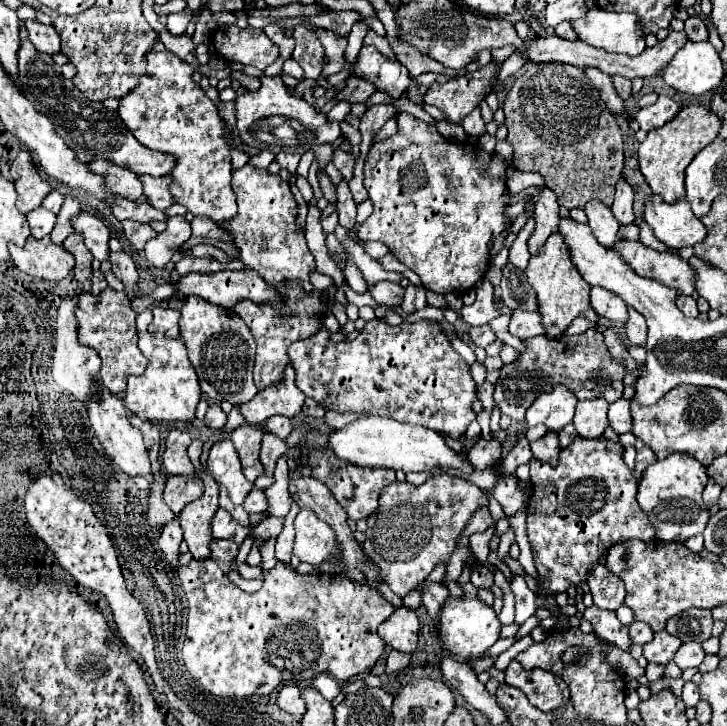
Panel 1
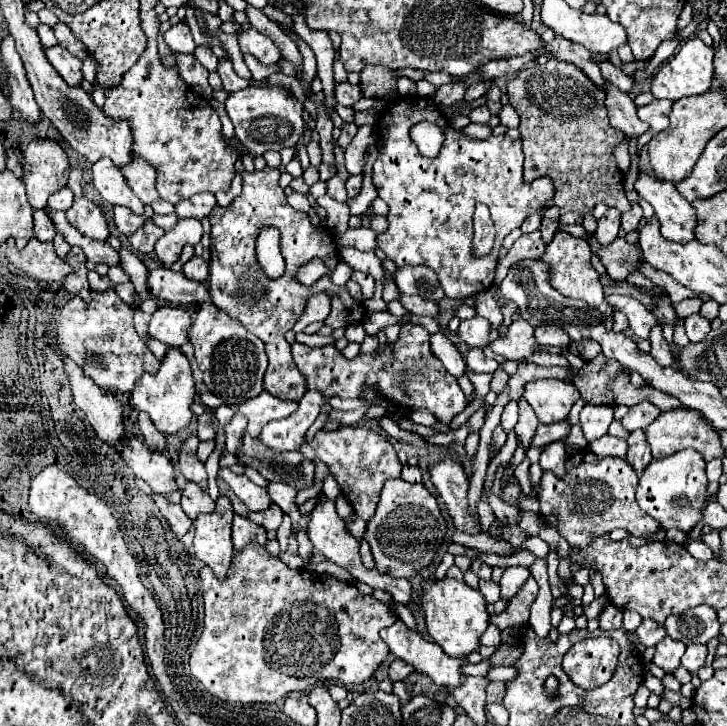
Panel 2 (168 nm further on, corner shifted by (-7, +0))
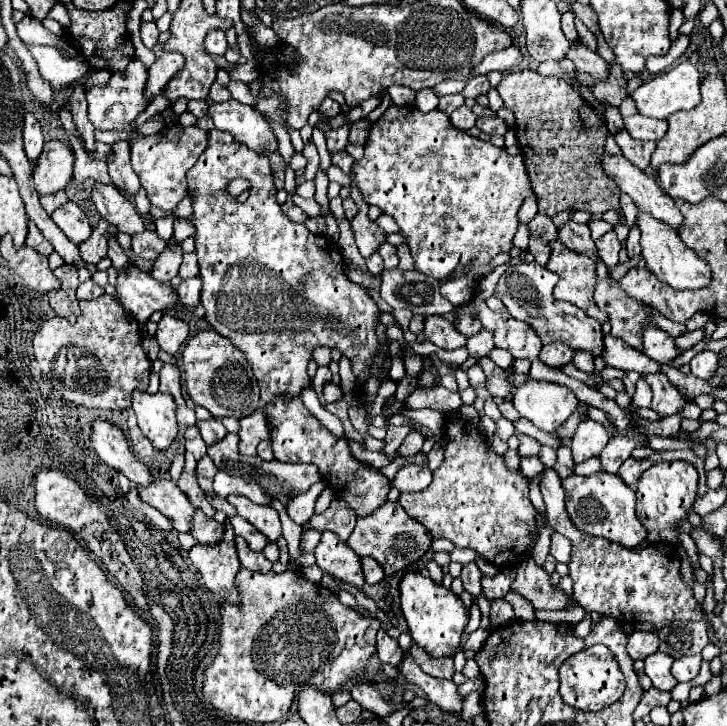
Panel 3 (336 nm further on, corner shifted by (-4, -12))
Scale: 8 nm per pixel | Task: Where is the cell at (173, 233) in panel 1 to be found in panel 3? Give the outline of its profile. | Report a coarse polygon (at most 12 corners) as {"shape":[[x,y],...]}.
{"shape":[[180,244],[166,246],[150,274],[162,284],[178,274]]}

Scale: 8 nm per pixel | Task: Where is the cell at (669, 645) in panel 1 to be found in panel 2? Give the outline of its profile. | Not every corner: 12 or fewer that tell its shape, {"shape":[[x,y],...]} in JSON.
{"shape":[[665,636],[655,646],[653,664],[673,674],[685,644]]}

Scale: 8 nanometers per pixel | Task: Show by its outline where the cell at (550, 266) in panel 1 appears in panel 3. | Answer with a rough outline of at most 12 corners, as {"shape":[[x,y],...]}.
{"shape":[[552,242],[546,264],[560,276],[554,296],[600,324],[594,304],[596,264]]}

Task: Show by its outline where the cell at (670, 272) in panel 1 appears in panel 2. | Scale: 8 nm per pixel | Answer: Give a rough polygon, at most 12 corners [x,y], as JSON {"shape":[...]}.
{"shape":[[625,238],[589,246],[613,280],[637,270],[639,246]]}

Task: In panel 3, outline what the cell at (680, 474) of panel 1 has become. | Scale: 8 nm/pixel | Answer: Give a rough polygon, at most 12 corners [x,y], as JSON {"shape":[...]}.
{"shape":[[690,462],[652,464],[638,480],[636,516],[678,546],[698,494]]}

